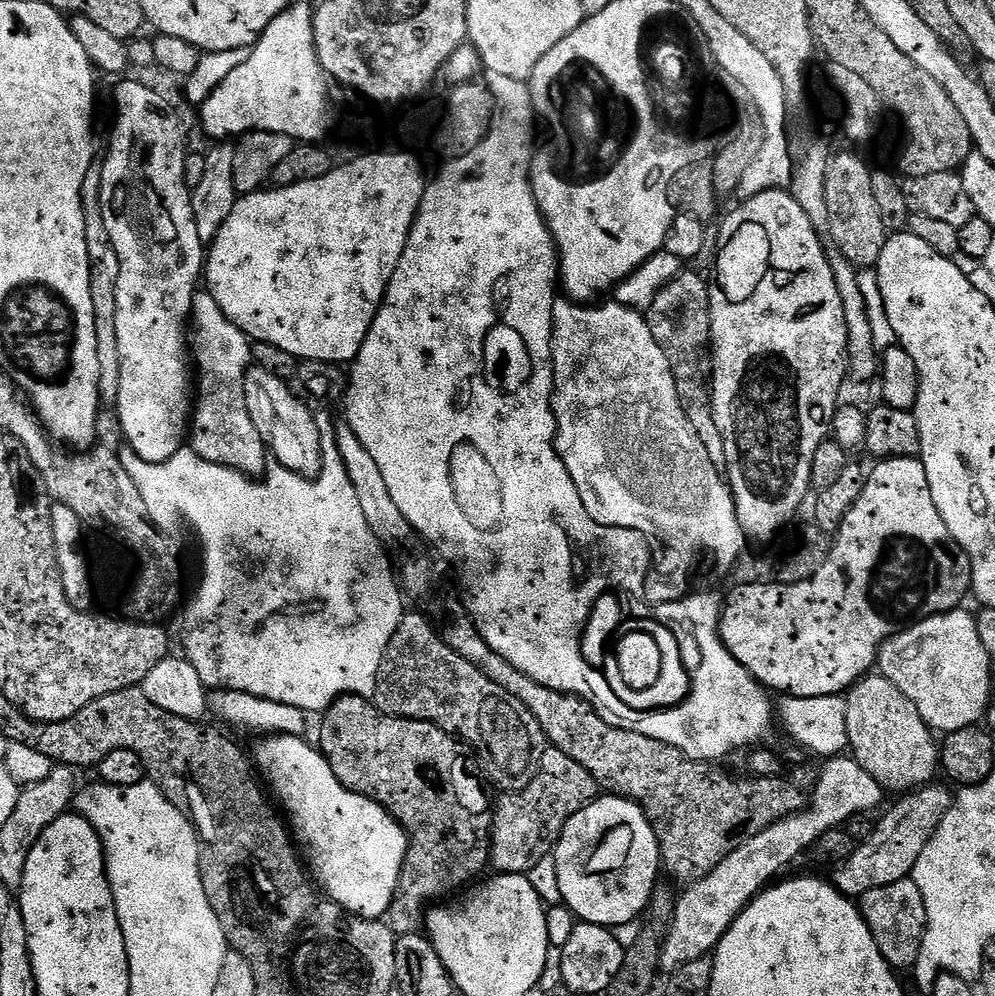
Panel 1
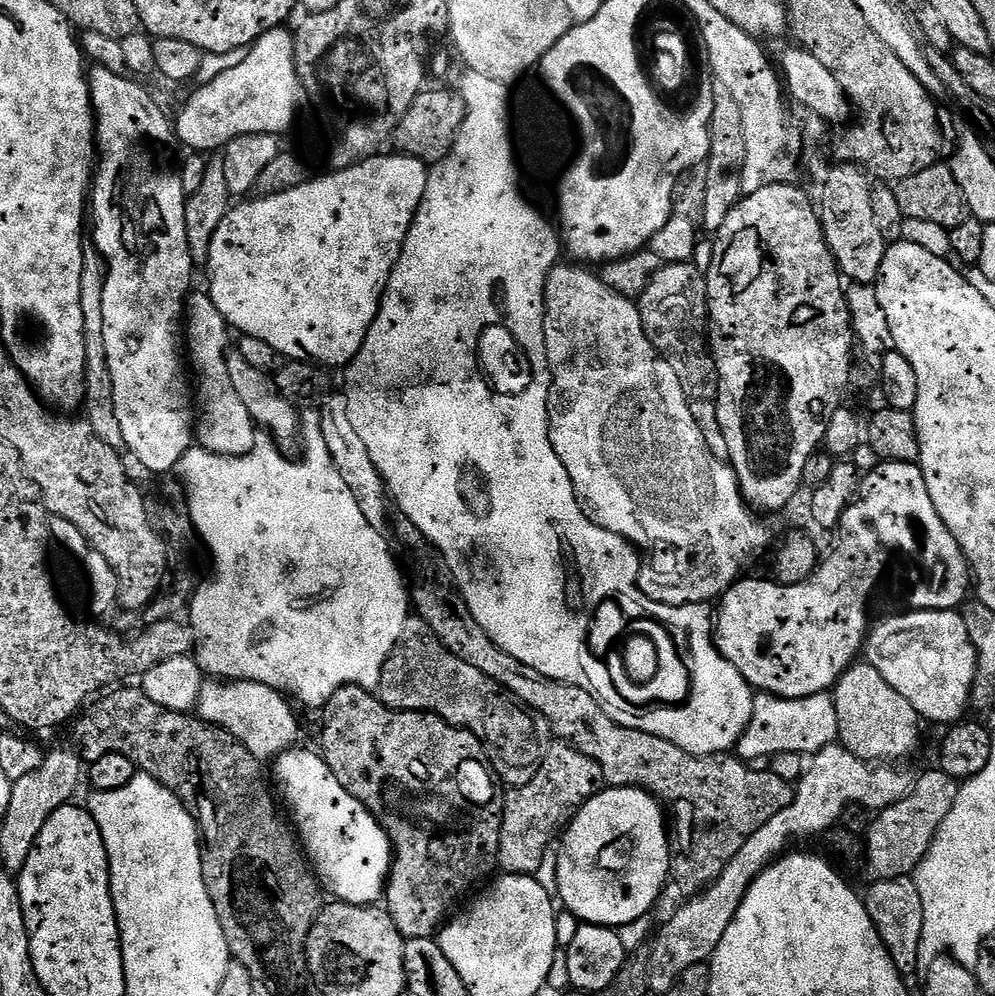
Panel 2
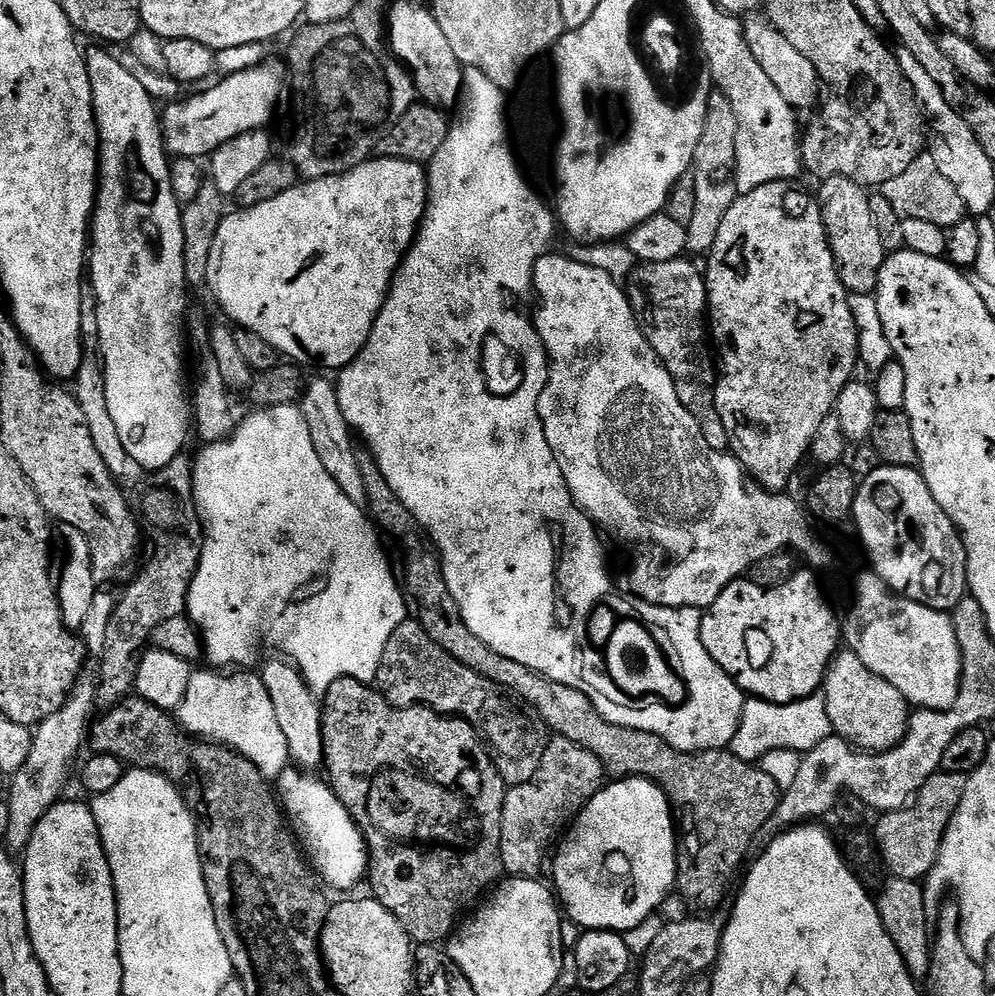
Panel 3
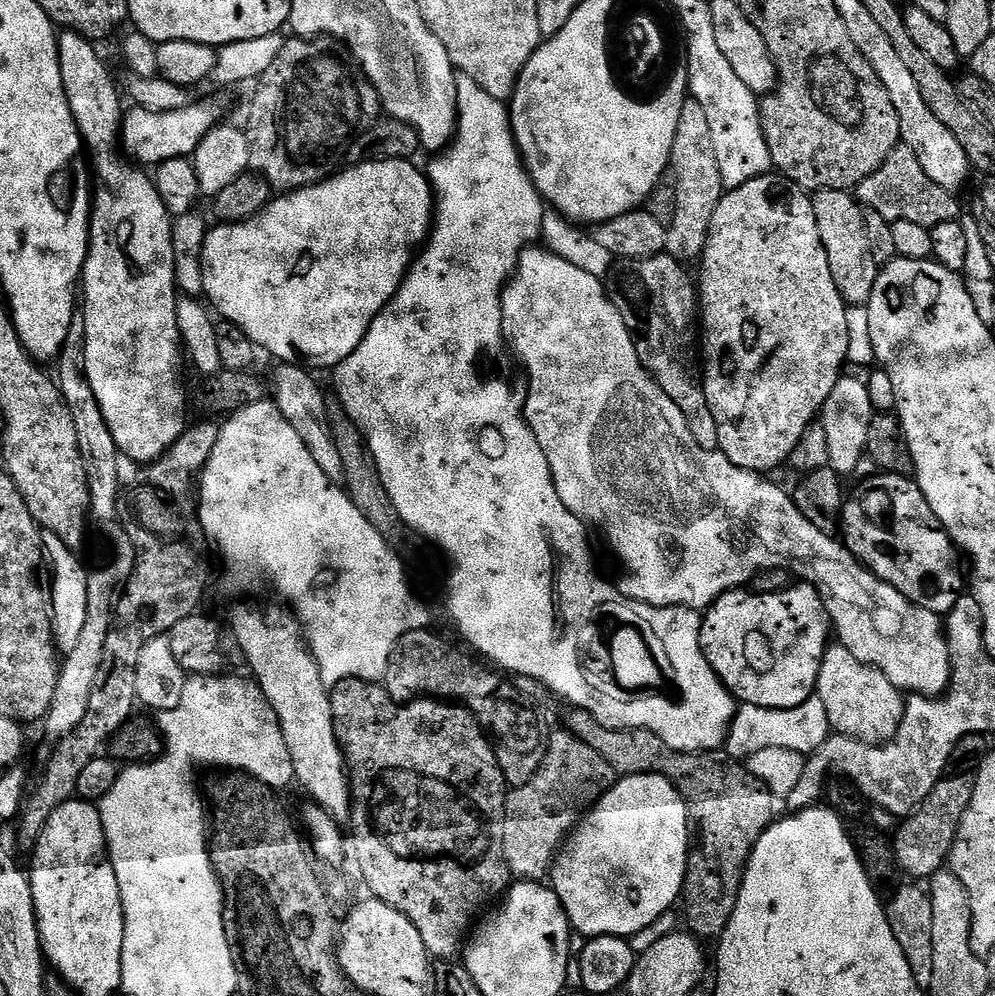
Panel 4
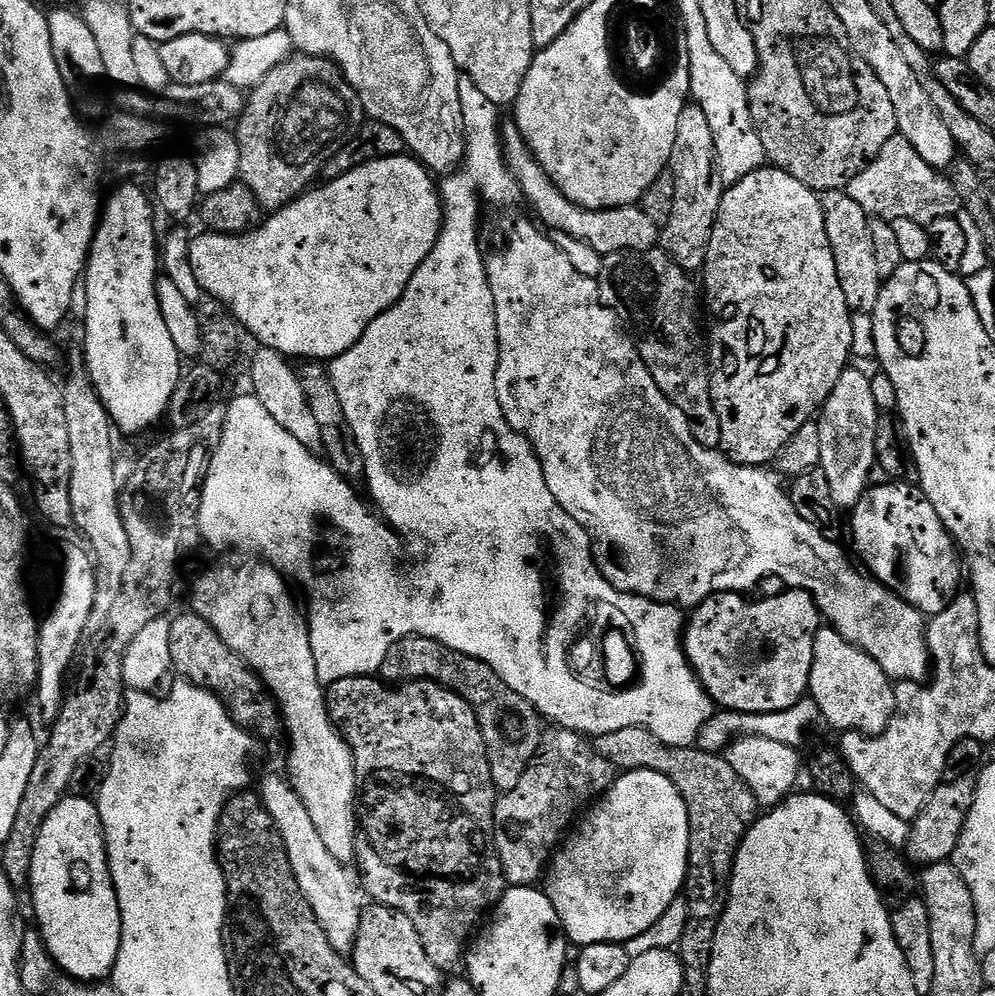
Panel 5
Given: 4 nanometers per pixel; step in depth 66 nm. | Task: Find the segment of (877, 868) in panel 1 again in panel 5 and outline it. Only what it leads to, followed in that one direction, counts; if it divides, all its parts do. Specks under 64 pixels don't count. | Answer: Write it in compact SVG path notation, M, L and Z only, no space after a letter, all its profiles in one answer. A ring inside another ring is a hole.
M956 774L953 776L956 776L953 780L951 778L945 779L936 787L934 794L930 794L926 806L922 806L922 810L916 815L916 819L911 821L906 855L913 865L942 864L951 861L956 852L958 838L962 834L962 826L966 826L970 806L974 806L976 776L972 774Z

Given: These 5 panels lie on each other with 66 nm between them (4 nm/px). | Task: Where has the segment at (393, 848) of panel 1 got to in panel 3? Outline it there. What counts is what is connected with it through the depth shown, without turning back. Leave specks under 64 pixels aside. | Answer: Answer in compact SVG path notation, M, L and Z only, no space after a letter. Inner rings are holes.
M289 766L278 777L278 799L305 857L314 865L319 879L329 889L337 888L344 892L340 894L348 894L351 888L359 886L363 876L365 879L369 875L370 845L365 833L360 833L359 826L352 821L355 820L353 813L349 812L331 787L321 780L316 774Z

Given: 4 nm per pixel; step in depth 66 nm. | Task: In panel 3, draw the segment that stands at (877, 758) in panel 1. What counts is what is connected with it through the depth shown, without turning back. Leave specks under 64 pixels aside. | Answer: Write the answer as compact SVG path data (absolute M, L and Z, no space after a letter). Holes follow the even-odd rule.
M844 650L828 666L822 693L825 710L832 723L833 733L839 739L848 741L854 748L870 753L889 752L894 745L900 744L908 732L910 705L886 678L878 678L851 650Z

